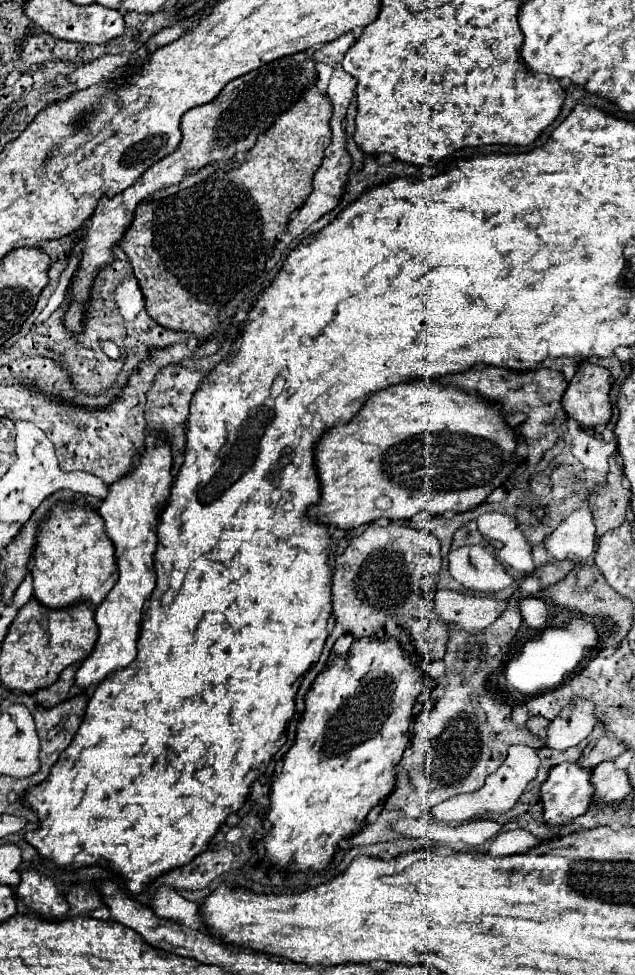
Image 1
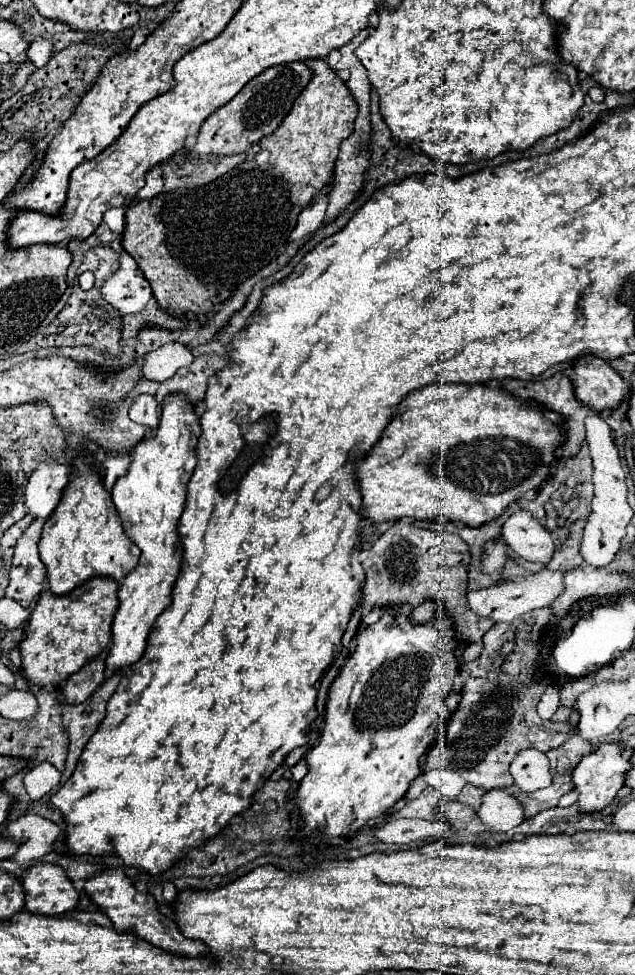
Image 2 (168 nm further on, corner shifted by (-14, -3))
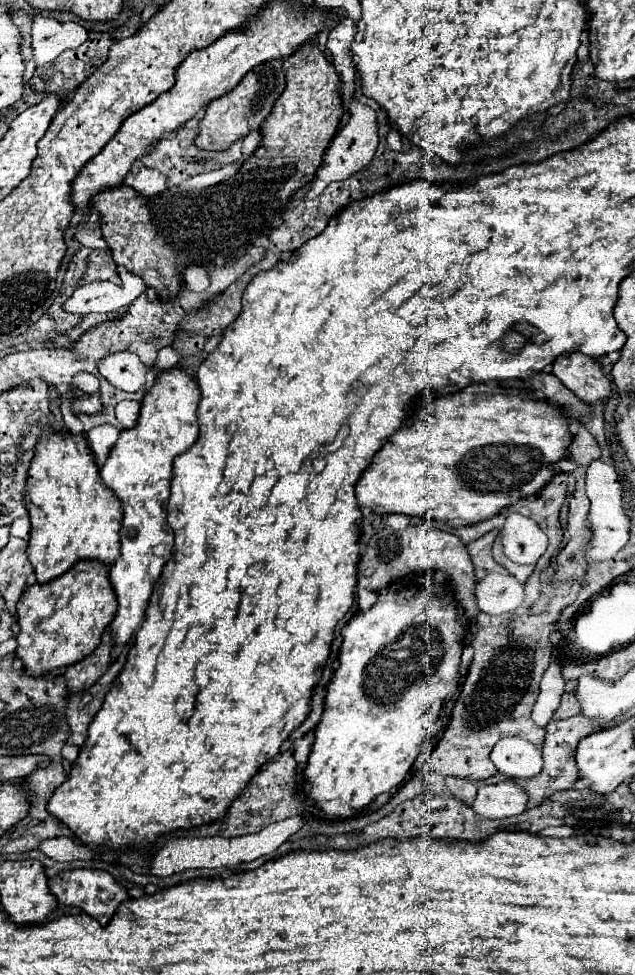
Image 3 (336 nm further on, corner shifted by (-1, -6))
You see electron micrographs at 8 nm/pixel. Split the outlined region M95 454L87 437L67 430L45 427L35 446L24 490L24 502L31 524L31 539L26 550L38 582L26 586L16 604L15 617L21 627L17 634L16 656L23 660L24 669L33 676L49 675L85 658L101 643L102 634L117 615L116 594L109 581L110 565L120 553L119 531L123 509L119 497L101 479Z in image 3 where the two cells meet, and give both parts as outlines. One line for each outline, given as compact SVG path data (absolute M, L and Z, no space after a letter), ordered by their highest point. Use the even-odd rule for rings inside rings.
M45 427L44 433L40 434L24 490L24 502L31 524L31 539L26 553L40 584L60 577L79 561L100 561L104 565L113 565L119 556L122 505L113 490L102 482L100 468L95 462L95 454L82 433L72 434L67 430L55 431Z
M79 561L72 569L50 582L35 582L25 587L16 604L15 620L19 623L21 632L16 637L15 653L23 660L27 672L33 676L40 676L63 671L95 651L101 643L102 634L110 627L118 610L117 597L109 581L109 570L110 565L104 565L100 561Z

